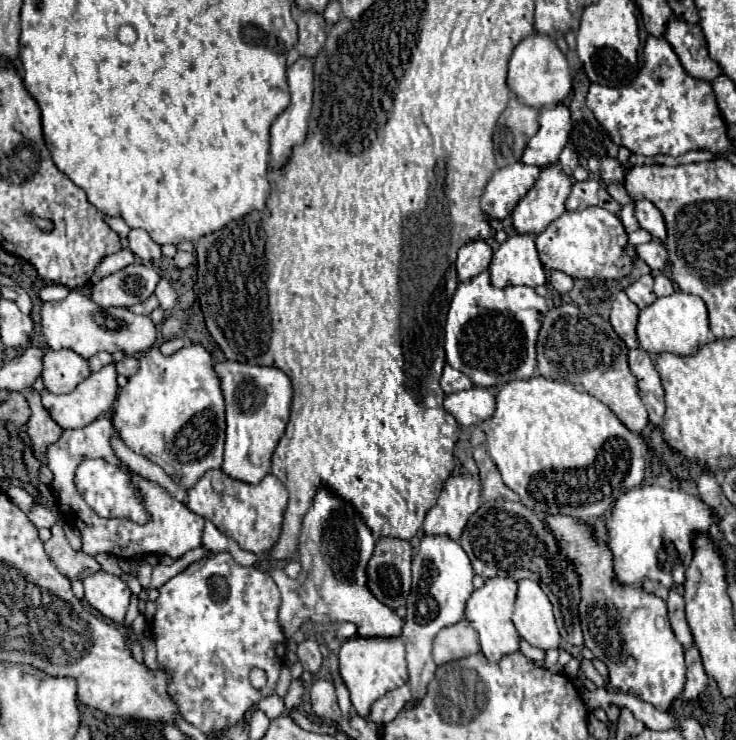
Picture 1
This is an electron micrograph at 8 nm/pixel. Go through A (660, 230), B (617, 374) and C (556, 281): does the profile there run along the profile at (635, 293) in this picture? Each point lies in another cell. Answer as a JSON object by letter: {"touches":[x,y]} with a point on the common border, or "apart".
{"A":"apart","B":"apart","C":"apart"}

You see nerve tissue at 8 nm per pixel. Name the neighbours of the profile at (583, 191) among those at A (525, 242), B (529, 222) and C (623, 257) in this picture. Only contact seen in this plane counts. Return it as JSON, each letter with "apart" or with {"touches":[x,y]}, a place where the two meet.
{"A":"apart","B":{"touches":[567,197]},"C":{"touches":[597,206]}}

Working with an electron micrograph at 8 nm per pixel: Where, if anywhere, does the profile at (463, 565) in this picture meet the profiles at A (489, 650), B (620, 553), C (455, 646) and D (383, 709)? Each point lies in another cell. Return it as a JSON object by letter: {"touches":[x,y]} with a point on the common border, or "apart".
{"A":{"touches":[465,603]},"B":"apart","C":{"touches":[434,638]},"D":{"touches":[409,692]}}

